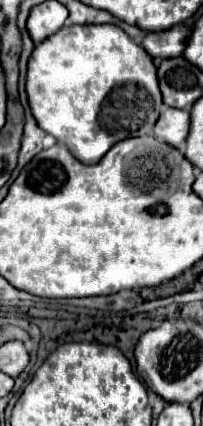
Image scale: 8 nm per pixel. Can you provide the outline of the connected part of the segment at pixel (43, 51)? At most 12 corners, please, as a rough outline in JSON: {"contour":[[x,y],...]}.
{"contour":[[63,26],[25,80],[83,164],[147,134],[151,56],[117,26]]}

